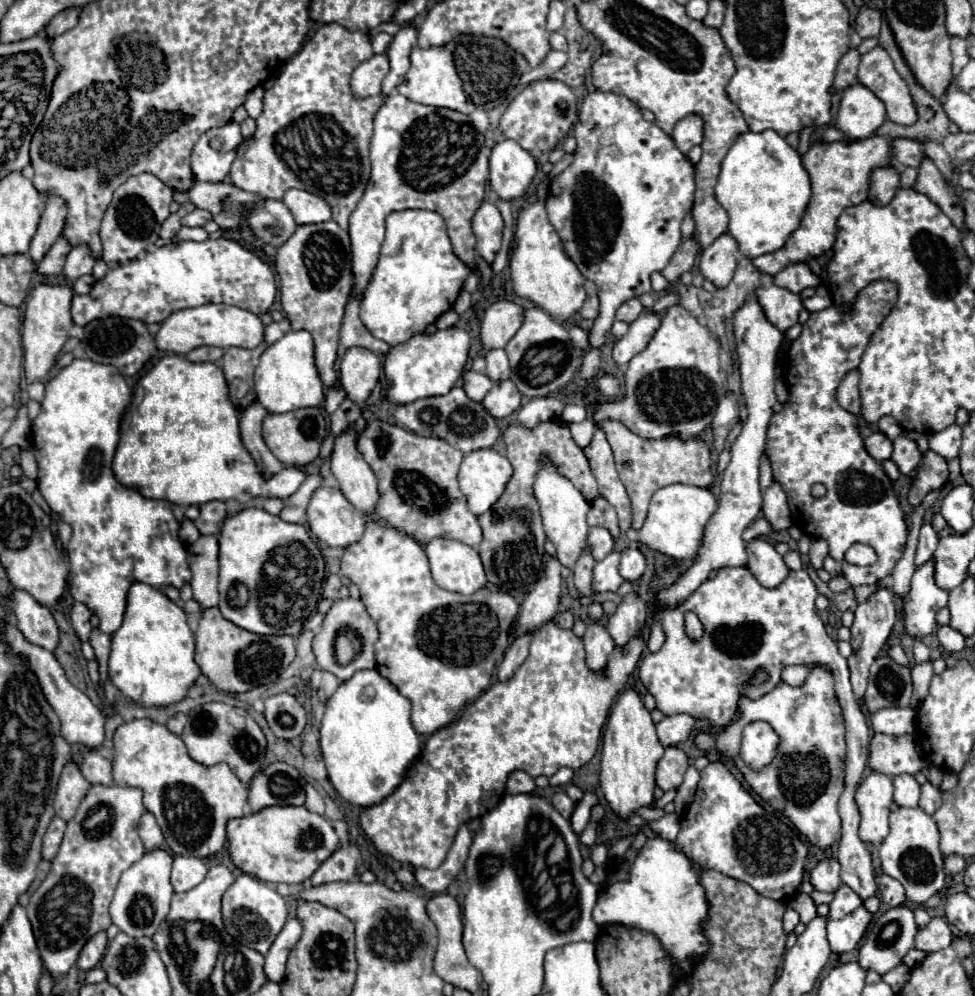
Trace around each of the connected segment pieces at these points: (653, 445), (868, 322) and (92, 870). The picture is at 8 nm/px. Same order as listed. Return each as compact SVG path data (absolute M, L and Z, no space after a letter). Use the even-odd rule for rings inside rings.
M603 422L601 428L607 434L607 440L611 444L611 450L615 454L617 472L621 476L621 482L627 488L627 494L633 504L633 528L641 528L643 520L647 516L647 506L655 490L661 486L681 482L681 484L693 484L693 486L709 486L713 482L711 474L711 452L701 440L679 440L675 436L663 438L663 440L645 440L637 434L633 434L629 428L625 428L619 422Z
M877 280L859 292L851 312L841 312L837 306L829 306L821 312L811 312L809 320L803 324L801 336L791 344L787 352L785 380L789 386L789 398L783 404L783 410L771 418L767 430L767 456L771 460L773 478L783 484L783 490L789 500L793 524L801 528L809 538L827 540L829 556L841 562L843 576L853 588L881 584L891 574L907 542L907 524L889 476L883 472L881 464L867 454L857 430L857 416L843 410L835 400L835 390L839 382L849 370L855 370L859 366L859 360L867 348L869 338L887 318L895 302L897 302L897 286L889 280ZM815 482L827 486L827 496L821 500L815 500L811 496L811 486ZM855 542L869 544L877 552L879 560L873 566L853 566L849 562L843 562L843 554Z
M91 786L87 796L77 808L77 814L67 822L67 832L63 836L63 842L59 846L57 856L53 858L51 872L43 880L43 884L31 894L27 916L31 920L39 952L43 956L43 966L49 970L55 978L63 976L79 956L79 948L99 930L109 928L109 904L113 898L113 892L117 888L117 882L121 874L143 856L145 848L137 834L139 816L145 812L145 806L141 802L143 792L139 788L129 786Z

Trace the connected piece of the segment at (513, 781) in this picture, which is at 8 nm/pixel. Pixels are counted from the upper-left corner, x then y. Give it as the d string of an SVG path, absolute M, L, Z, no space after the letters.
M513 772L507 780L507 794L533 794L535 780L527 772Z

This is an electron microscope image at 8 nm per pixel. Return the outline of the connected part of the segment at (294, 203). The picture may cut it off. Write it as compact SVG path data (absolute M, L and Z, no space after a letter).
M291 188L285 192L283 202L291 210L297 224L317 224L331 220L331 208L325 204L325 200L307 190Z

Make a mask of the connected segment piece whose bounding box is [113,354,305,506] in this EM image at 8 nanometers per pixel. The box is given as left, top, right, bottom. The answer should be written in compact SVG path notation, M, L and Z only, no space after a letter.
M167 354L143 378L139 378L137 386L143 396L139 398L139 404L135 400L131 402L121 420L119 446L113 458L115 478L123 486L145 498L169 500L179 506L201 506L211 500L237 500L247 506L255 498L289 498L303 484L305 472L295 466L283 468L283 472L275 474L271 480L263 480L257 472L253 458L239 438L239 412L229 400L229 388L223 370L217 364L193 364L185 356Z

